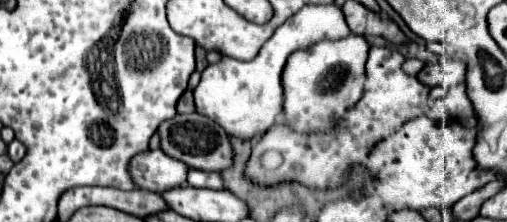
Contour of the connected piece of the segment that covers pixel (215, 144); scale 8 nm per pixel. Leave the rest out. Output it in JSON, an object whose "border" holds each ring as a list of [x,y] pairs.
{"border":[[[200,113],[172,117],[172,121],[164,121],[164,125],[160,125],[158,133],[162,139],[164,153],[176,157],[178,161],[184,161],[192,169],[220,173],[234,165],[234,149],[232,149],[228,133],[220,125],[216,125],[212,119],[208,119]]]}

